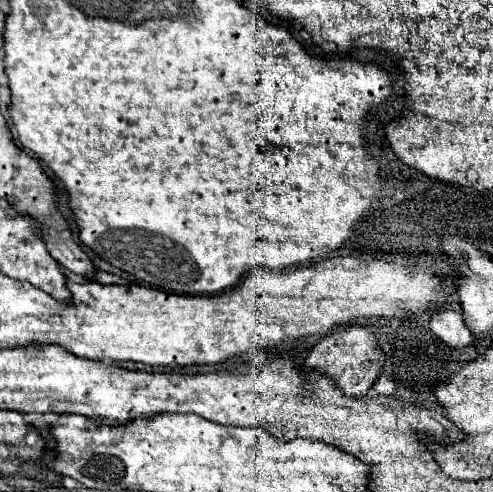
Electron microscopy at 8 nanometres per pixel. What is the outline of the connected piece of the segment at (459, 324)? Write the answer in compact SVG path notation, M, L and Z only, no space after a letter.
M453 293L449 303L431 317L431 331L453 349L465 349L475 343L473 333L465 327L457 293Z

